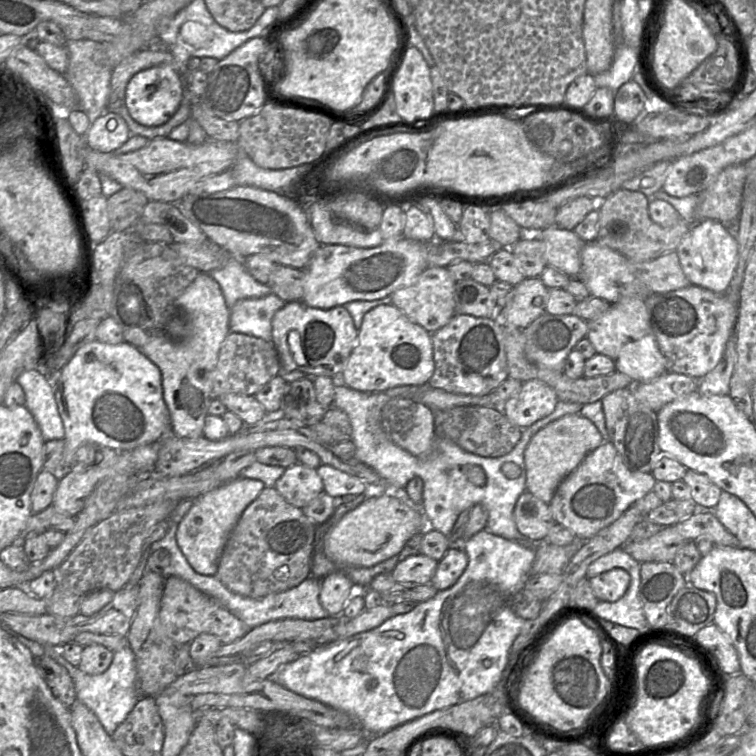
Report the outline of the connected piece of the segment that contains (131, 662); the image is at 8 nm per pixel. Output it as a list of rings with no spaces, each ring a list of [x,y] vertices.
[[[43,646],[46,654],[67,669],[75,686],[77,700],[96,715],[106,732],[112,736],[142,697],[138,689],[135,655],[130,646],[115,651],[109,668],[99,675],[86,674],[78,666],[73,666],[64,658],[59,647]]]

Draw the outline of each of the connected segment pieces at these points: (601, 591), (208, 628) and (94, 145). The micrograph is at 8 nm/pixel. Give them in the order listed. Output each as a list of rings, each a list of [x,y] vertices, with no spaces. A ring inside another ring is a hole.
[[[614,568],[589,579],[591,589],[601,602],[616,602],[630,586],[630,575],[621,568]]]
[[[176,576],[166,578],[159,610],[159,620],[165,634],[174,642],[181,644],[191,643],[202,633],[213,634],[220,639],[222,644],[230,644],[244,637],[251,630],[218,600]]]
[[[104,112],[94,119],[83,138],[87,147],[108,153],[120,148],[130,136],[130,130],[122,116]]]

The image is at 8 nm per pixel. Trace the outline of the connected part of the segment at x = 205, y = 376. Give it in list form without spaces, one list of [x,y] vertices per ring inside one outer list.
[[[200,273],[176,301],[186,325],[181,339],[159,335],[139,348],[161,371],[163,399],[170,415],[171,428],[179,437],[203,436],[205,417],[213,400],[213,370],[221,345],[229,333],[230,310],[222,290],[208,273]]]

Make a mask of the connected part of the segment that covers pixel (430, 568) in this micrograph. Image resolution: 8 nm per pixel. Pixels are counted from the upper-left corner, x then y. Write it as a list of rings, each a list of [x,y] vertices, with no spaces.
[[[413,555],[400,561],[391,576],[398,584],[430,584],[439,561],[424,555]]]

